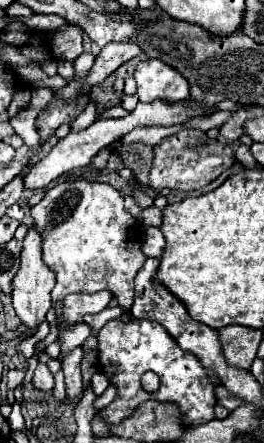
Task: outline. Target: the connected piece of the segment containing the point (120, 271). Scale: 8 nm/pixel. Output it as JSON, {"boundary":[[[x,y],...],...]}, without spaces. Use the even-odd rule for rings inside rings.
{"boundary":[[[72,179],[72,181],[64,181],[58,183],[56,187],[48,189],[44,199],[32,207],[32,217],[34,217],[34,225],[36,229],[42,233],[44,237],[44,261],[56,271],[56,287],[52,291],[52,307],[56,309],[56,327],[58,327],[58,339],[62,341],[62,353],[58,357],[58,361],[62,361],[62,357],[82,345],[92,329],[86,323],[72,323],[70,327],[66,327],[66,323],[62,321],[62,301],[66,295],[76,293],[76,291],[100,291],[100,289],[110,289],[112,295],[118,297],[118,303],[124,311],[130,311],[132,305],[132,297],[134,297],[134,277],[138,273],[138,269],[144,265],[146,255],[140,249],[140,235],[138,235],[138,223],[136,219],[124,211],[124,197],[120,195],[120,191],[116,191],[112,185],[108,183],[98,183],[98,181],[88,181],[88,179]]]}

